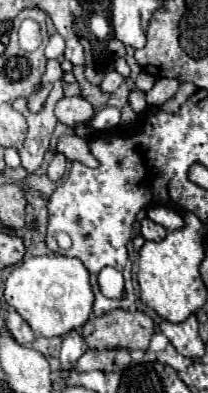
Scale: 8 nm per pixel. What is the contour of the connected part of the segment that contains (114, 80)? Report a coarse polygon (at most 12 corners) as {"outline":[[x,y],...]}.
{"outline":[[117,71],[105,73],[99,89],[115,93],[125,79]]}

